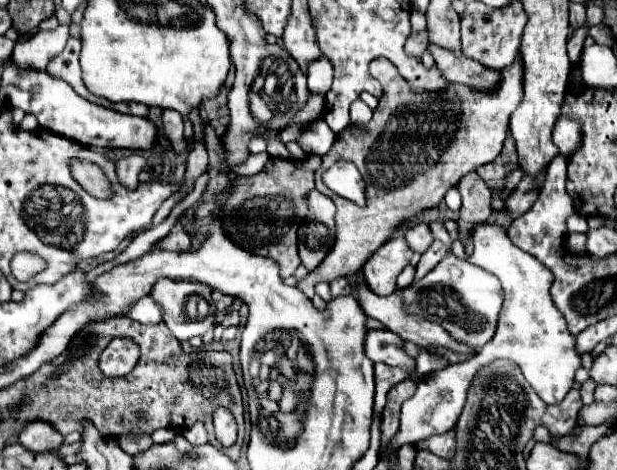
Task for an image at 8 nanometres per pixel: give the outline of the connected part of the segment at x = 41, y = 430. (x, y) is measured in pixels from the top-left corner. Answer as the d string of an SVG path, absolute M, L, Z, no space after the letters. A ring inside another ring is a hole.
M33 422L19 436L19 442L25 448L31 448L33 452L47 452L47 450L59 448L61 442L63 442L63 436L55 434L55 430L51 430L51 426L43 424L43 422Z

